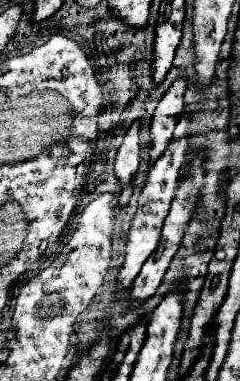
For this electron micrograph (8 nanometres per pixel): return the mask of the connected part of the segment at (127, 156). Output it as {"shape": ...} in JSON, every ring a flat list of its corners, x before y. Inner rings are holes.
{"shape":[[135,122,127,134,125,140,121,144,121,148,117,150,117,158,115,158,115,176,121,184,121,188,127,188,137,172,139,166,139,122]]}

